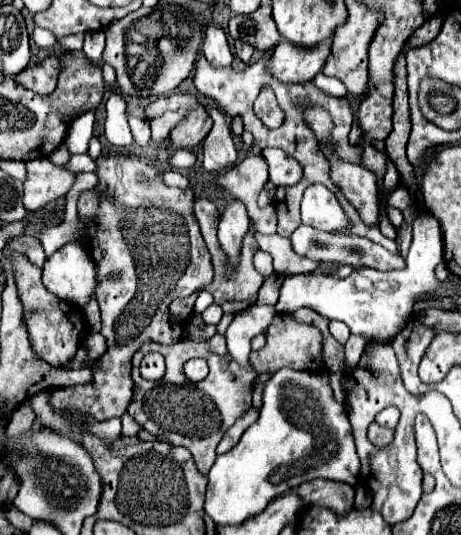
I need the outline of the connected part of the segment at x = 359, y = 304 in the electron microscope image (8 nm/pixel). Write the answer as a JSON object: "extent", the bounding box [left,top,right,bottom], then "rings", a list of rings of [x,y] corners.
{"extent":[276,213,442,341],"rings":[[[420,213],[414,219],[414,239],[406,261],[412,261],[412,269],[402,271],[376,271],[370,267],[354,269],[346,279],[336,279],[322,273],[288,275],[280,289],[280,299],[276,303],[278,313],[294,313],[300,307],[308,307],[328,319],[344,321],[354,335],[366,335],[368,341],[390,341],[392,335],[406,325],[412,305],[438,291],[440,281],[434,275],[434,267],[440,263],[442,247],[432,243],[432,235],[442,235],[440,221],[430,213]]]}

